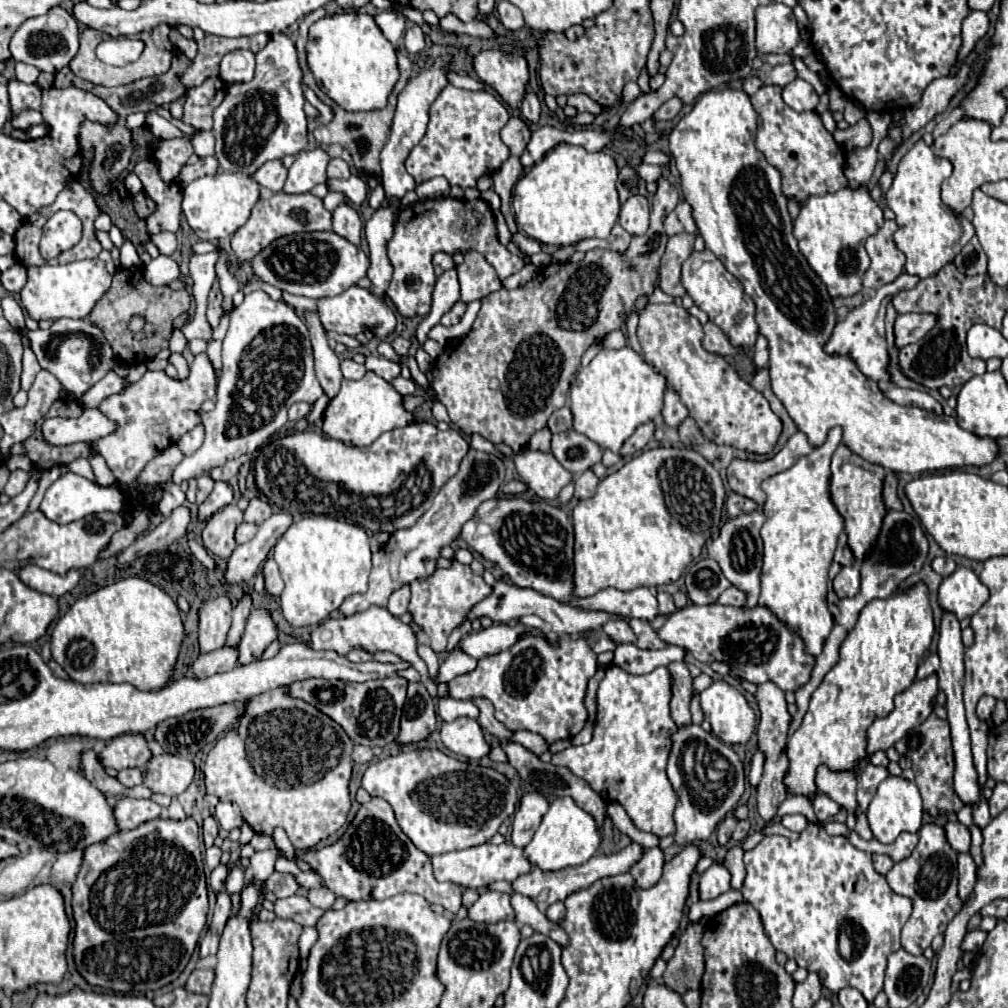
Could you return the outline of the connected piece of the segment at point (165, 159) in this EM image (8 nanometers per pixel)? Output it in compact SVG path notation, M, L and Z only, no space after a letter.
M177 138L177 144L169 140L157 140L151 152L151 160L159 166L159 176L165 182L173 182L181 168L185 166L187 158L193 154L193 144L187 138Z

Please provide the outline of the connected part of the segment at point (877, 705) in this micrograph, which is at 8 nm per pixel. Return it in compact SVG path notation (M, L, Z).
M923 582L913 584L905 592L893 592L885 600L871 600L865 604L865 608L859 612L855 628L839 646L839 662L825 674L823 682L813 692L801 728L787 738L785 752L789 756L789 774L785 784L791 794L817 794L813 780L819 764L827 764L833 770L857 768L857 764L865 758L865 732L869 724L873 724L877 716L887 716L893 710L893 696L913 684L921 654L925 654L929 648L933 634L935 626L929 604L929 590Z

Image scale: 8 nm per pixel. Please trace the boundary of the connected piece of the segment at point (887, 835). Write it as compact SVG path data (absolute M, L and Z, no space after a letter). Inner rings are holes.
M899 776L885 778L879 784L879 788L877 788L877 792L867 808L867 820L869 820L869 826L873 830L873 836L883 844L891 844L901 832L919 832L921 816L923 816L921 794L919 794L915 782L909 782L909 780L899 778Z

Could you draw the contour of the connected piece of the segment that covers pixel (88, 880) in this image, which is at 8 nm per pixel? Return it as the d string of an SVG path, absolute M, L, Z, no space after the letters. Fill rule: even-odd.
M191 816L185 820L153 818L129 832L117 832L105 842L85 848L83 864L73 884L73 956L77 970L89 984L121 994L159 990L177 980L187 966L205 926L207 910L199 826Z

